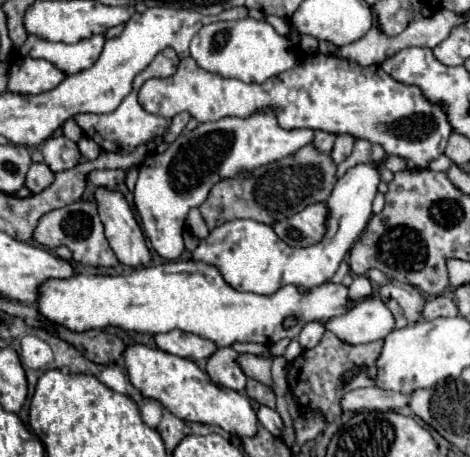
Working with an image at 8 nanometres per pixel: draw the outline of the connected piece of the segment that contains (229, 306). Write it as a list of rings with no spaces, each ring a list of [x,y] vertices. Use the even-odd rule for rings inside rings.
[[[192,260],[142,266],[120,276],[76,272],[70,278],[48,278],[42,282],[36,300],[38,312],[46,320],[72,332],[116,326],[122,330],[160,334],[178,328],[212,340],[216,346],[232,346],[234,342],[272,346],[282,338],[296,338],[308,322],[326,324],[332,316],[342,316],[352,304],[356,302],[348,298],[348,288],[334,282],[312,288],[308,294],[296,292],[292,286],[284,286],[272,296],[238,292],[224,282],[216,266]],[[288,316],[298,318],[294,328],[284,328],[282,322]]]

